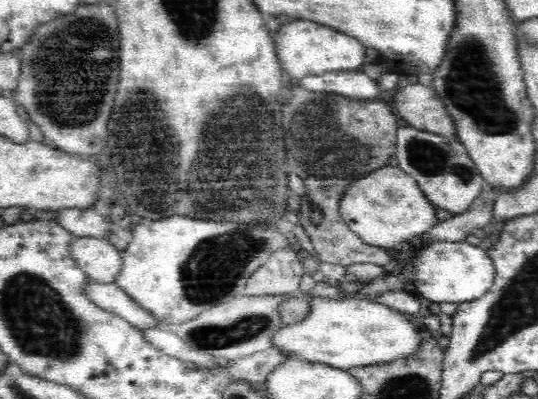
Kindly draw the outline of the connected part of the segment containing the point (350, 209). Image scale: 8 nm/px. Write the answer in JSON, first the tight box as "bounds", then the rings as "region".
{"bounds":[338,165,437,251],"region":[[[391,165],[378,166],[378,170],[367,172],[362,178],[348,183],[338,200],[338,209],[348,229],[363,242],[389,251],[402,242],[421,236],[437,221],[435,208],[426,201],[418,184],[401,168]]]}

